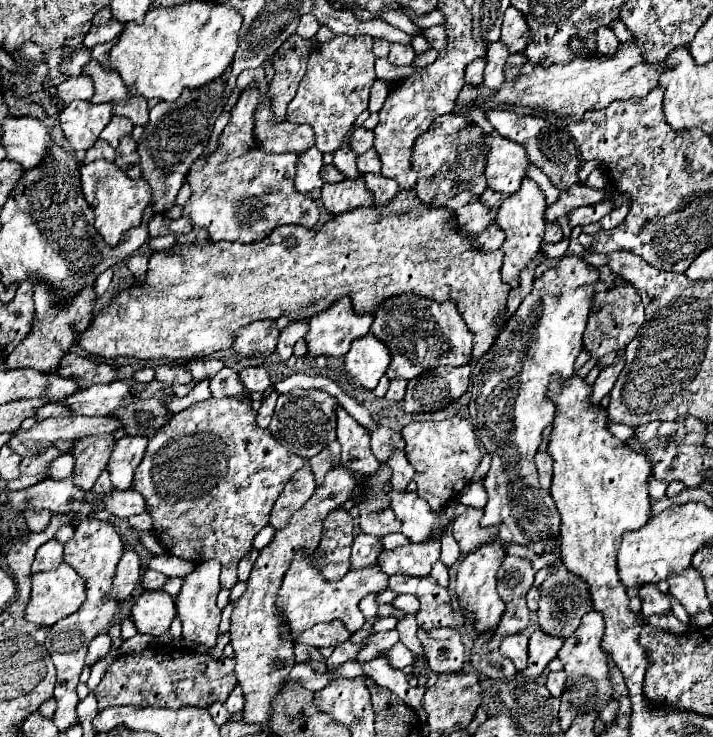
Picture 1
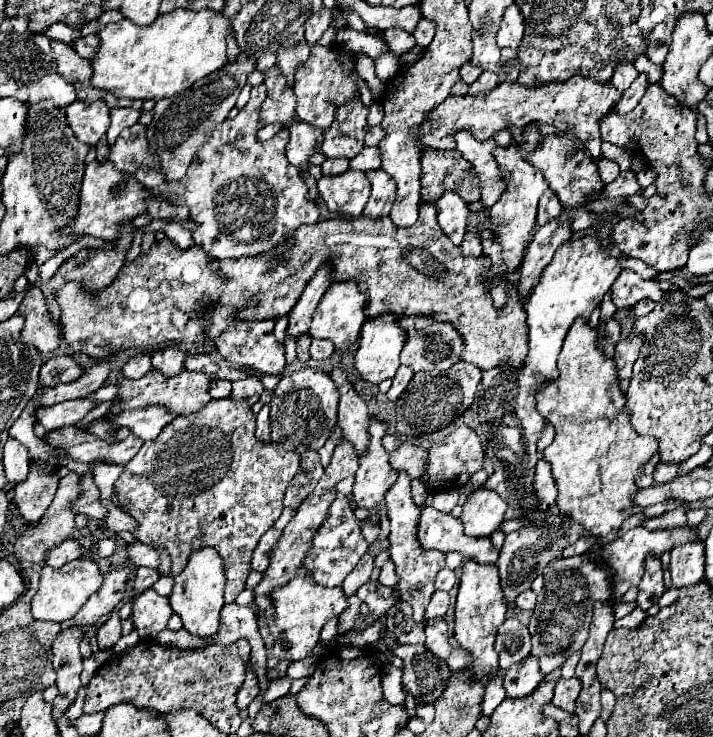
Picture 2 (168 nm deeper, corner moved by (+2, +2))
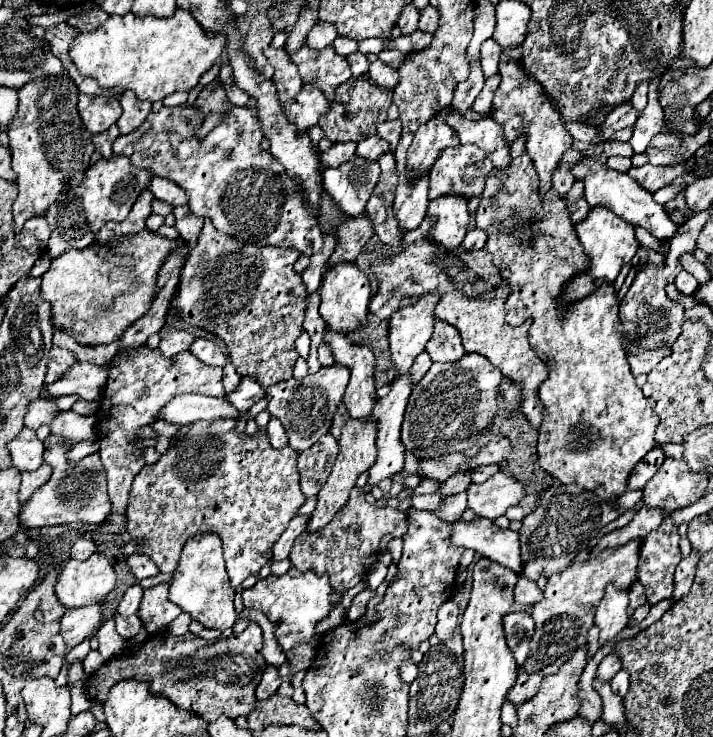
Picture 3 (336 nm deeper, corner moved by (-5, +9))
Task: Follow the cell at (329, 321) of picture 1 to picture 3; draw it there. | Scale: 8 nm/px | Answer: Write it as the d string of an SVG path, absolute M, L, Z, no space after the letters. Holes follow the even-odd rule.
M338 263L336 267L328 267L320 285L320 315L328 323L332 331L356 333L366 325L368 305L370 305L370 283L368 277L356 267L356 263Z

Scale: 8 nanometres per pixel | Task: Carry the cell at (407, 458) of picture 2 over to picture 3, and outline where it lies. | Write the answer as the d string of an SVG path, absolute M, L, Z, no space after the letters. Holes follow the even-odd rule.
M450 453L444 455L440 459L426 459L420 461L420 469L426 477L436 479L436 481L446 481L450 479L454 473L460 471L460 463L464 463L464 459L468 459L468 455L464 453Z

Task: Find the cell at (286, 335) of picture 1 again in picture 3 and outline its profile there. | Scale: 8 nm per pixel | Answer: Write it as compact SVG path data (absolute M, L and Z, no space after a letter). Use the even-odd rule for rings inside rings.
M362 213L358 217L348 217L338 227L336 237L340 237L340 239L338 239L336 251L332 253L332 257L328 261L328 267L342 263L342 261L354 261L372 235L374 235L374 225L372 225L368 213Z

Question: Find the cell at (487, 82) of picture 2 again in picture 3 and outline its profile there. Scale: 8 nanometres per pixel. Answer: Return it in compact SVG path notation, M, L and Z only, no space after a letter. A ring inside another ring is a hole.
M498 75L486 79L486 85L480 91L480 95L478 95L478 99L474 101L474 107L472 107L478 115L488 115L492 111L492 99L494 99L494 93L496 93L498 85L500 85L500 77Z

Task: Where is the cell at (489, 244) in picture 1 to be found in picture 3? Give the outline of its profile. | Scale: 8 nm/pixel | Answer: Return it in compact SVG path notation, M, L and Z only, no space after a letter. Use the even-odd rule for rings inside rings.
M472 229L468 231L460 247L466 251L478 251L478 249L484 249L484 245L486 245L486 233L482 229Z

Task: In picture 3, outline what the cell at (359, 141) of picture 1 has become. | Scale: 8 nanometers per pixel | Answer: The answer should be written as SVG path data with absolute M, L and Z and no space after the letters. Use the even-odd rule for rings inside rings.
M400 119L380 123L380 127L378 127L378 135L380 135L382 139L386 139L386 141L390 143L390 149L394 151L394 149L398 147L398 143L400 143L400 135L402 135L402 123L400 123Z

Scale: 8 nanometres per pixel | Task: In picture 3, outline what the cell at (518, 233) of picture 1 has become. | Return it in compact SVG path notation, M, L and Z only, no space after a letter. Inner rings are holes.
M502 59L500 61L500 77L502 77L502 83L494 95L492 117L504 125L504 135L506 135L508 143L512 143L518 135L526 135L526 139L528 139L526 151L536 165L536 171L540 177L540 193L544 195L552 187L552 173L554 173L562 153L572 147L574 139L564 129L560 113L550 103L550 97L546 95L544 87L538 83L538 79L526 75L526 71L522 69L520 63L512 63L512 59Z

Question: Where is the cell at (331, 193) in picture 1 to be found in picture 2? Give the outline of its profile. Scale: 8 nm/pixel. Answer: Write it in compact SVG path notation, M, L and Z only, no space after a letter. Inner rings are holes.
M347 170L339 176L323 176L317 182L317 190L331 212L361 216L371 194L371 184L365 172Z

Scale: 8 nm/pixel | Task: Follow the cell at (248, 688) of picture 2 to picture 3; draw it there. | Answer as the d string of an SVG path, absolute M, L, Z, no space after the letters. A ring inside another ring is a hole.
M268 665L266 671L264 671L264 675L262 675L262 681L260 681L258 689L256 689L256 699L258 701L268 699L270 695L274 695L278 691L280 685L282 685L282 677L278 675L278 669L272 667L272 665Z

